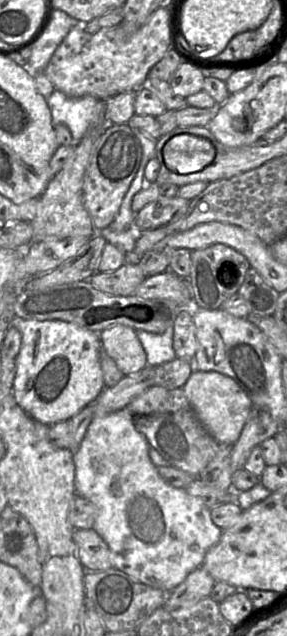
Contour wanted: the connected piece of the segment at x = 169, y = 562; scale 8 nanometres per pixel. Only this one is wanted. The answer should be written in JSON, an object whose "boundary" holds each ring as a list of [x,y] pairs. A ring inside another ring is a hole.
{"boundary":[[[128,407],[106,414],[105,416],[94,416],[83,441],[74,451],[75,490],[78,495],[91,501],[96,508],[96,519],[93,529],[107,543],[112,554],[113,568],[121,570],[138,583],[170,593],[181,584],[192,571],[202,566],[208,550],[219,542],[222,536],[222,530],[214,524],[211,518],[211,509],[200,498],[191,496],[185,489],[175,488],[163,480],[158,473],[157,467],[151,461],[149,449],[150,445],[145,437],[134,427],[133,413]]]}

